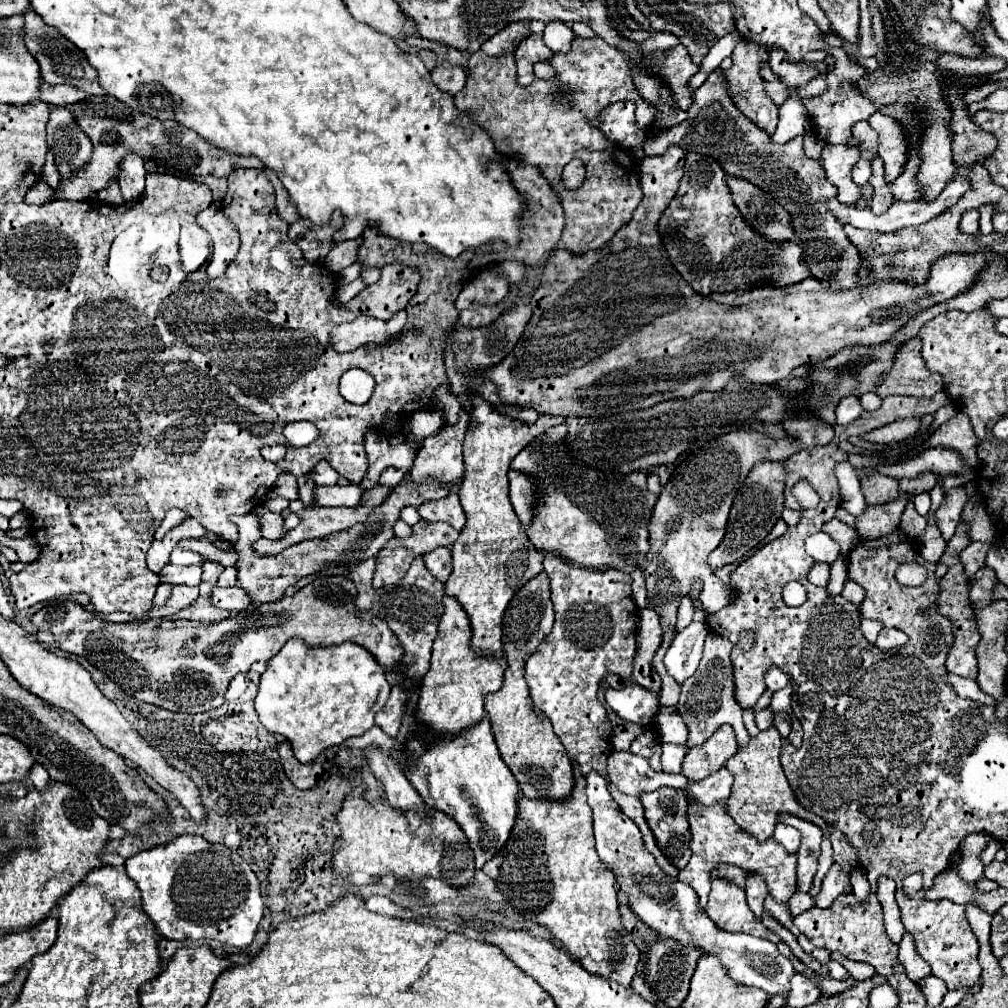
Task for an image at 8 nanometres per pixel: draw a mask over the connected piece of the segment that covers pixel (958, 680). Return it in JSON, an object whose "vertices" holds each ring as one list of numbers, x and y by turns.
{"vertices":[[947,673,947,677,949,677,949,683,951,683,953,691,957,691,959,697,973,699,973,701,979,701,979,703,983,703,983,705,997,705,995,699,991,699,989,695,985,695,985,693,979,689,977,681,959,677,959,675,955,675,955,673]]}

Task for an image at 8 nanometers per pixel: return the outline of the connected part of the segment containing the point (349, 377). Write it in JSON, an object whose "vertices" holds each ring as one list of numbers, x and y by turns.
{"vertices":[[353,367,341,375,341,395,349,403,357,403,357,405,367,403,373,389,375,389,375,379,365,369]]}

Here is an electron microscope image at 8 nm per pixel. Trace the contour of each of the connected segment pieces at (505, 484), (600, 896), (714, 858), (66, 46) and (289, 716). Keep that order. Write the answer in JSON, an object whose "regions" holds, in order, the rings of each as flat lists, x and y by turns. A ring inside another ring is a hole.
{"regions":[[[483,399,473,401,471,425,465,437,463,461,465,475,459,489,461,507,467,515,467,525,459,533,459,539,451,547,453,573,445,583,447,595,459,601,471,623,471,649,477,655,501,655,501,625,503,613,513,599,515,591,523,587,531,577,543,571,543,555,529,543,523,525,519,523,509,503,509,479,507,471,511,459,531,439,543,431,563,423,565,417,539,415,539,421,529,427,517,419,509,419,491,409]],[[577,763,573,765,573,769,575,769,575,789,565,803,525,799,523,795,519,795,517,799,519,815,511,831,511,837,507,845,497,853,497,857,491,859,481,871,497,883,499,893,505,897,507,903,511,903,517,911,521,911,523,919,529,919,535,925,549,931,551,937,557,939,561,947,575,961,581,963,583,969,595,975,601,975,603,979,615,981,623,987,629,987,635,975,635,967,641,959,641,951,637,949,631,935,623,927,623,921,619,915,615,877,599,861,595,851,591,807,587,805,587,795,585,795,585,777,581,775]],[[689,801,687,815,689,815,689,825,691,825,691,835,693,835,693,839,691,839,693,857,687,863,687,867,679,873,677,879,683,881,683,883,689,883,697,891,701,907,705,907,707,895,709,895,711,890,712,877,710,872,716,867,719,861,737,865,737,867,741,867,747,873,763,875,771,897,775,897,779,903,785,903,797,891,795,861,791,861,791,855,781,845,775,845,773,839,757,841,753,835,747,835,747,831,743,831,725,813,725,809,723,809,721,803,715,803,711,807,701,807,695,801]],[[27,11,23,17,25,17,25,27,23,27,25,47,39,61,43,79,47,83,51,83,51,85,69,83,77,89,83,89,89,95,103,95,103,89,97,83,97,71,89,65,83,51,79,51,69,39,59,35,59,31,55,31,55,27,47,27,47,23,43,23,43,19,39,19,39,15,35,15,35,11]],[[291,639,267,663,255,709,261,723,271,733,283,735,301,763,309,763,321,751,371,729,375,725,375,713,385,707,389,689,383,665,367,649,355,643,305,647,301,639]]]}

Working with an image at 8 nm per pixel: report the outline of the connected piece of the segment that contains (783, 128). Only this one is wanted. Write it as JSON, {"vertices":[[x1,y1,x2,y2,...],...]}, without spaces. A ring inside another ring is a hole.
{"vertices":[[793,95,779,107,779,125,777,131,773,133,773,141,787,143,799,135,805,135,807,127,809,127,809,115,801,99]]}

